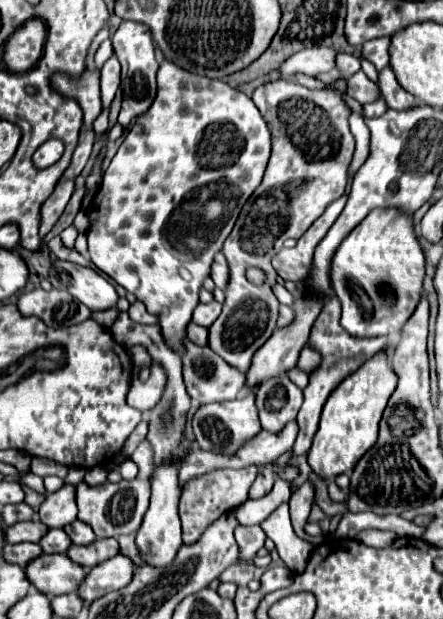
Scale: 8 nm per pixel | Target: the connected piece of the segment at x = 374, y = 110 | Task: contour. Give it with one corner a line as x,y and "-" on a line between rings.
380,98
380,100
372,102
372,104
364,104
362,110
364,110
366,118
376,118
376,116
380,116
380,114
386,112
386,102
384,102
384,98

